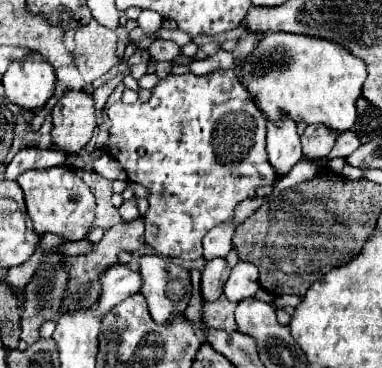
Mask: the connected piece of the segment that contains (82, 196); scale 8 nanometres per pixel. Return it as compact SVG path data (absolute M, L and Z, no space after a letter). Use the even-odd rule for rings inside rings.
M50 167L50 169L32 169L24 171L16 181L24 191L28 215L34 223L36 233L60 233L72 241L84 239L92 229L96 213L96 199L80 175L68 167Z

